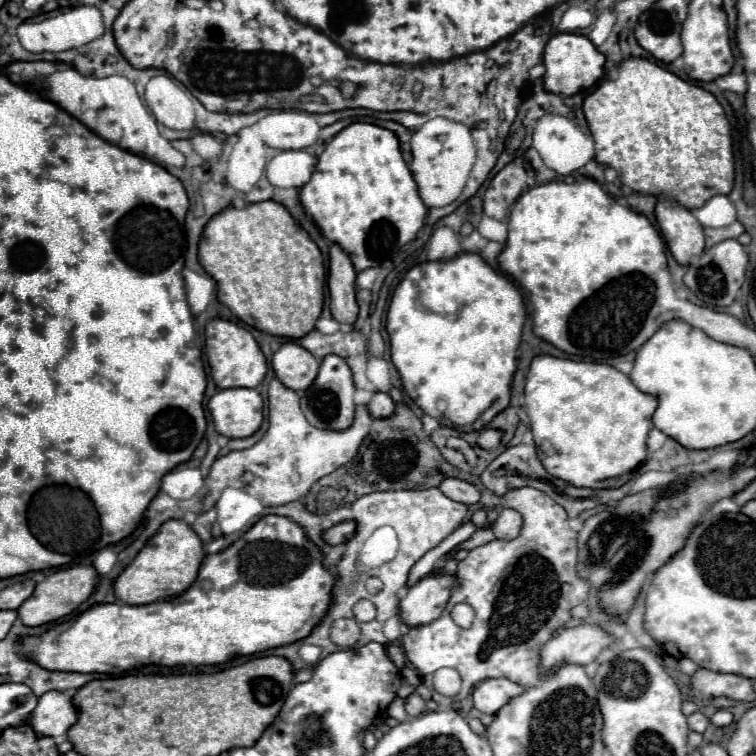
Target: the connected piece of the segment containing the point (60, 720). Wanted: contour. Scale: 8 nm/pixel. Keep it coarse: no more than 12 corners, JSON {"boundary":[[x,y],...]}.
{"boundary":[[50,690],[32,712],[38,736],[62,736],[76,722],[66,692]]}

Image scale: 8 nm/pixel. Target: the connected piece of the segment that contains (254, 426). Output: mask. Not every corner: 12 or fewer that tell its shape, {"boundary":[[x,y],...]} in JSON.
{"boundary":[[254,388],[218,390],[208,400],[214,426],[228,438],[262,424]]}

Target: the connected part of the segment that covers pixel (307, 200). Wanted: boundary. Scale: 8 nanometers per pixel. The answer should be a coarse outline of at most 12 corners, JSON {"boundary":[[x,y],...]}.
{"boundary":[[350,124],[300,188],[356,272],[414,240],[428,208],[396,134]]}

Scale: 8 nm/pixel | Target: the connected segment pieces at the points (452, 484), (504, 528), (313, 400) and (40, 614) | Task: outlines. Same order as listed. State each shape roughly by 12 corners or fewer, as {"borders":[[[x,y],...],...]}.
{"borders":[[[446,478],[438,488],[466,506],[480,502],[474,484]],[[502,508],[492,524],[500,540],[514,540],[522,530],[522,514]],[[328,354],[300,404],[318,428],[354,418],[352,370]],[[94,566],[60,568],[18,608],[26,626],[72,614],[96,588]]]}

